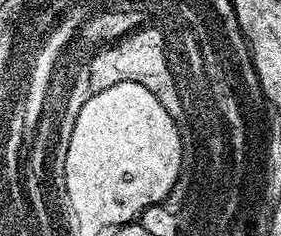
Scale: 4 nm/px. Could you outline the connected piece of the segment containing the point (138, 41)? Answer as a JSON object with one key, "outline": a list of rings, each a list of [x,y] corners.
{"outline":[[[141,27],[125,37],[98,49],[91,61],[89,72],[92,93],[108,91],[108,87],[116,87],[116,83],[140,83],[168,111],[171,121],[181,122],[185,118],[184,108],[181,107],[177,94],[176,83],[173,82],[172,72],[168,67],[165,55],[165,41],[161,32],[153,27]]]}

